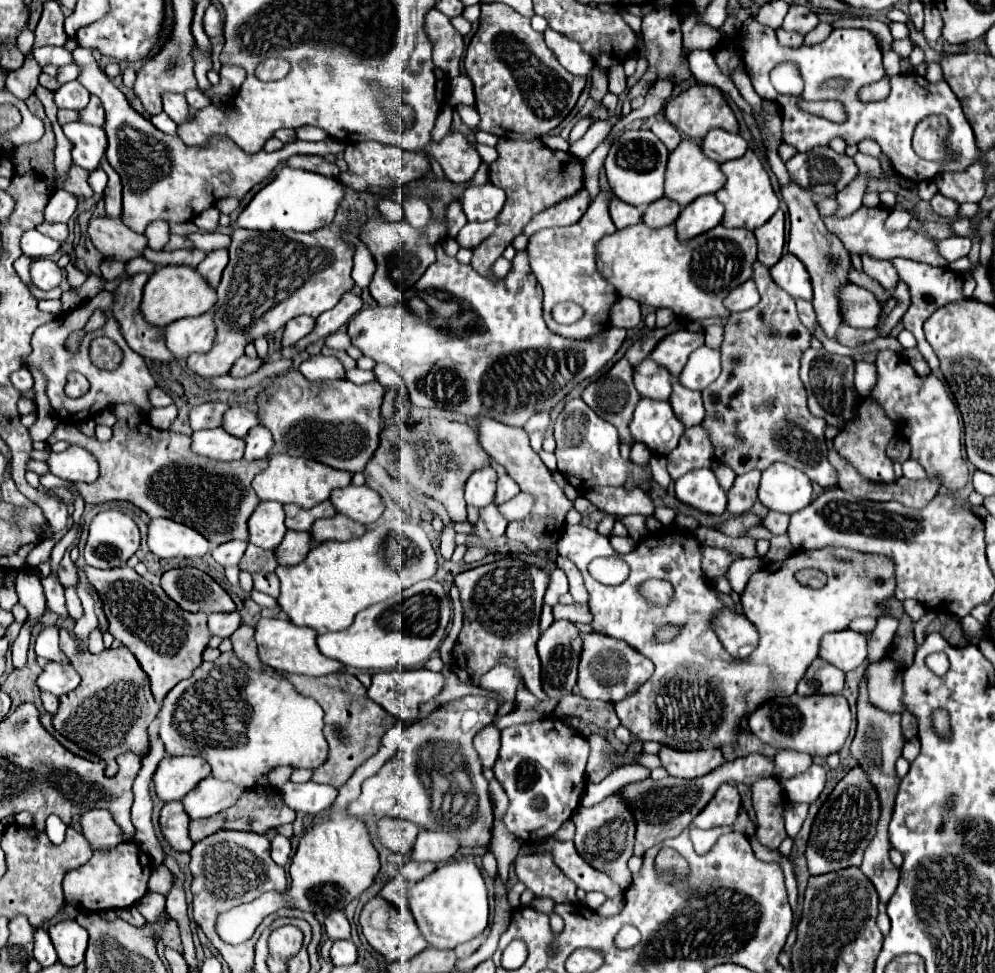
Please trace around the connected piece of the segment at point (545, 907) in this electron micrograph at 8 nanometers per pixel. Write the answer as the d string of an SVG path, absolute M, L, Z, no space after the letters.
M535 898L530 907L534 908L534 910L545 913L551 914L553 912L555 903L550 898Z

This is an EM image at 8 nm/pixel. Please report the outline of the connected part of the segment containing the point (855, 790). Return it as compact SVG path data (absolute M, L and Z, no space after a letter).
M854 766L836 784L836 788L822 804L814 820L808 850L806 850L810 874L820 876L820 874L844 870L848 866L860 866L868 842L872 842L872 836L876 836L878 820L880 820L880 798L876 794L876 786L868 782L868 774L860 766Z

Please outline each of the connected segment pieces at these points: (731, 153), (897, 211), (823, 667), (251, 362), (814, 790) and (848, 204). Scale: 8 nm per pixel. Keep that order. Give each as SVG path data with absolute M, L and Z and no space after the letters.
M712 130L702 138L702 150L708 158L722 164L744 156L748 144L740 134L730 134L726 130Z
M898 204L898 206L894 206L892 212L890 212L890 216L888 216L888 220L886 220L886 228L892 230L892 232L902 230L902 228L906 228L906 226L910 224L910 220L912 220L912 212L910 212L908 208L904 208L902 204Z
M816 658L798 684L798 694L840 694L844 686L844 672L822 658Z
M246 354L242 356L242 358L238 358L236 360L236 364L232 366L232 370L230 370L230 376L236 376L236 378L242 378L242 376L248 376L248 374L252 374L252 372L256 372L260 366L262 366L262 358L260 356L256 356L256 358L248 358Z
M812 764L804 774L790 778L782 784L782 790L790 802L812 804L826 784L826 770L820 764Z
M858 174L848 186L844 192L840 192L836 198L840 202L840 210L836 212L836 216L850 216L852 210L860 208L862 206L862 196L866 194L866 186L872 178L866 176L866 174Z

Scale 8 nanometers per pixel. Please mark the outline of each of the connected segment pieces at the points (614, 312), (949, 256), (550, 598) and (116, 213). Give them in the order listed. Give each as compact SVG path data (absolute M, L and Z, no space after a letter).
M618 298L610 310L610 324L618 328L634 328L642 322L640 304L632 298Z
M952 236L952 238L946 238L946 240L938 242L938 250L948 262L958 260L962 256L968 256L970 246L972 246L970 238L964 238L964 236Z
M556 568L556 570L550 574L550 584L548 584L544 602L546 602L548 606L554 606L554 604L558 604L558 598L560 598L562 594L566 594L566 592L568 592L566 574L564 574L560 568Z
M102 162L104 172L108 174L108 186L104 192L104 202L106 202L106 218L120 218L120 210L122 210L122 184L120 184L120 176L114 172L114 168L106 162Z

